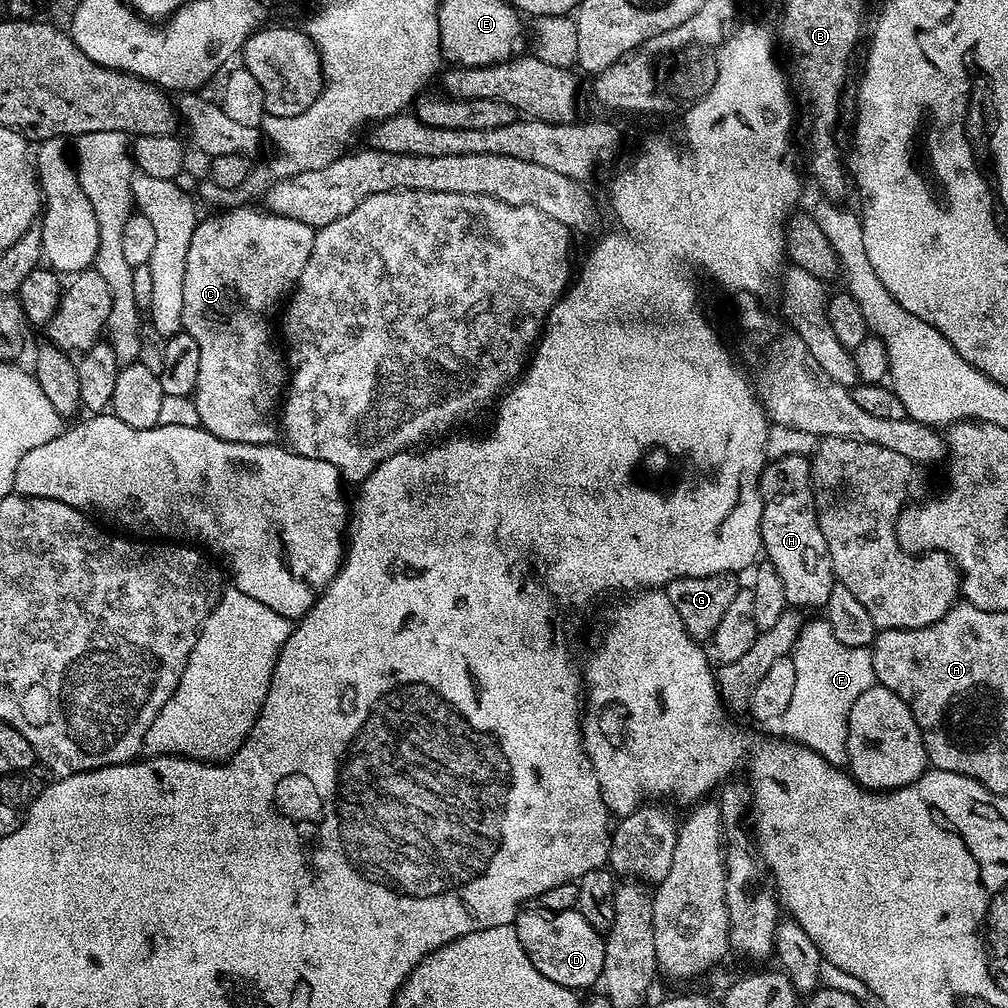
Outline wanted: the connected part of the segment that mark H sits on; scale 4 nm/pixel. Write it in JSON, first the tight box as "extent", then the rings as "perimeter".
{"extent":[760,456,838,610],"perimeter":[[[780,456],[777,460],[769,459],[760,471],[760,497],[762,498],[762,522],[760,523],[760,542],[767,563],[778,570],[778,578],[782,578],[782,587],[786,590],[789,605],[796,610],[804,608],[823,609],[830,598],[830,590],[838,582],[832,573],[830,550],[826,546],[826,538],[822,538],[822,530],[818,526],[816,513],[816,493],[812,491],[812,465],[809,457]]]}

